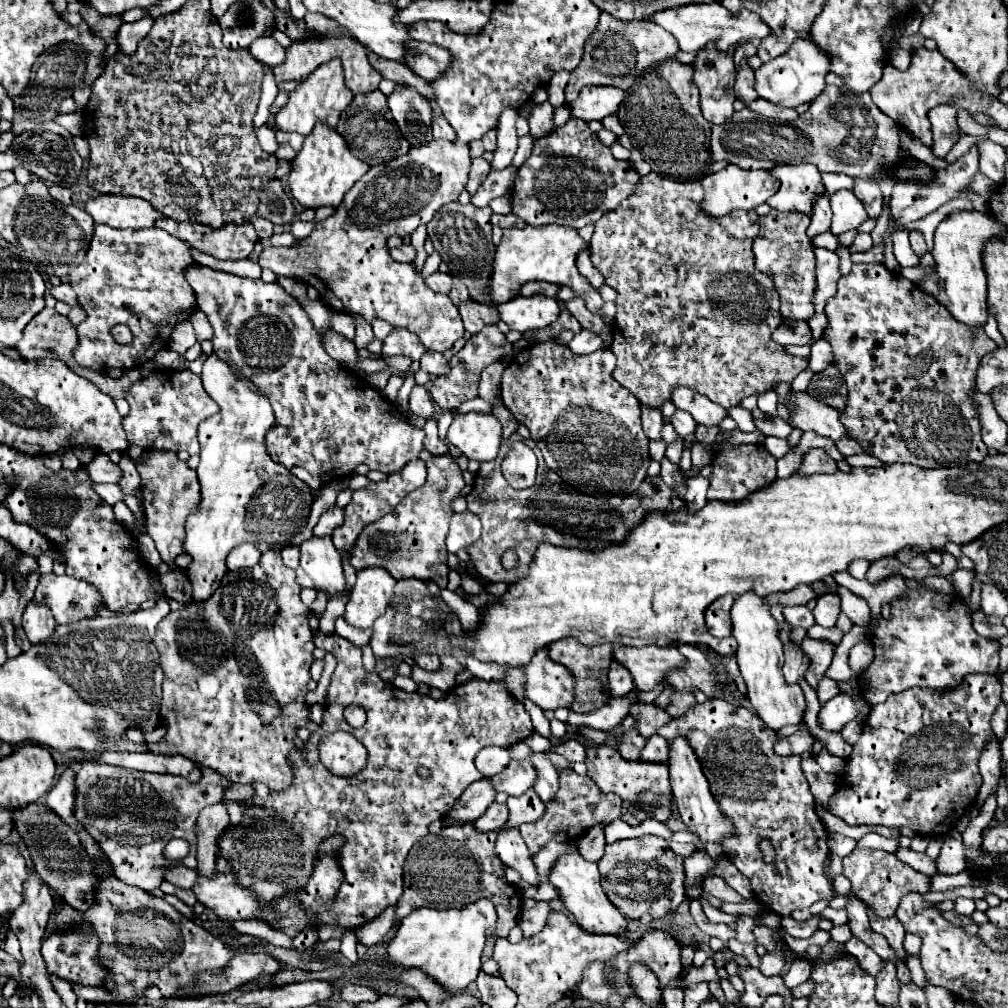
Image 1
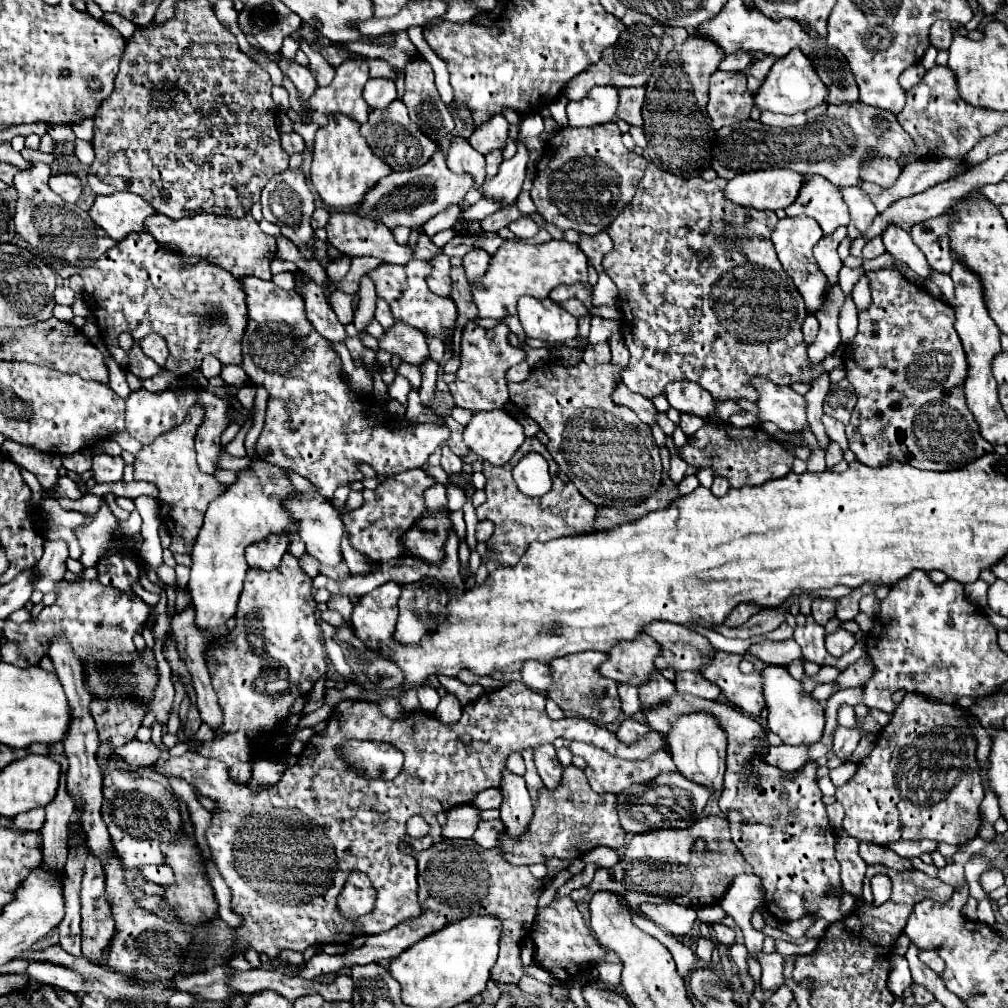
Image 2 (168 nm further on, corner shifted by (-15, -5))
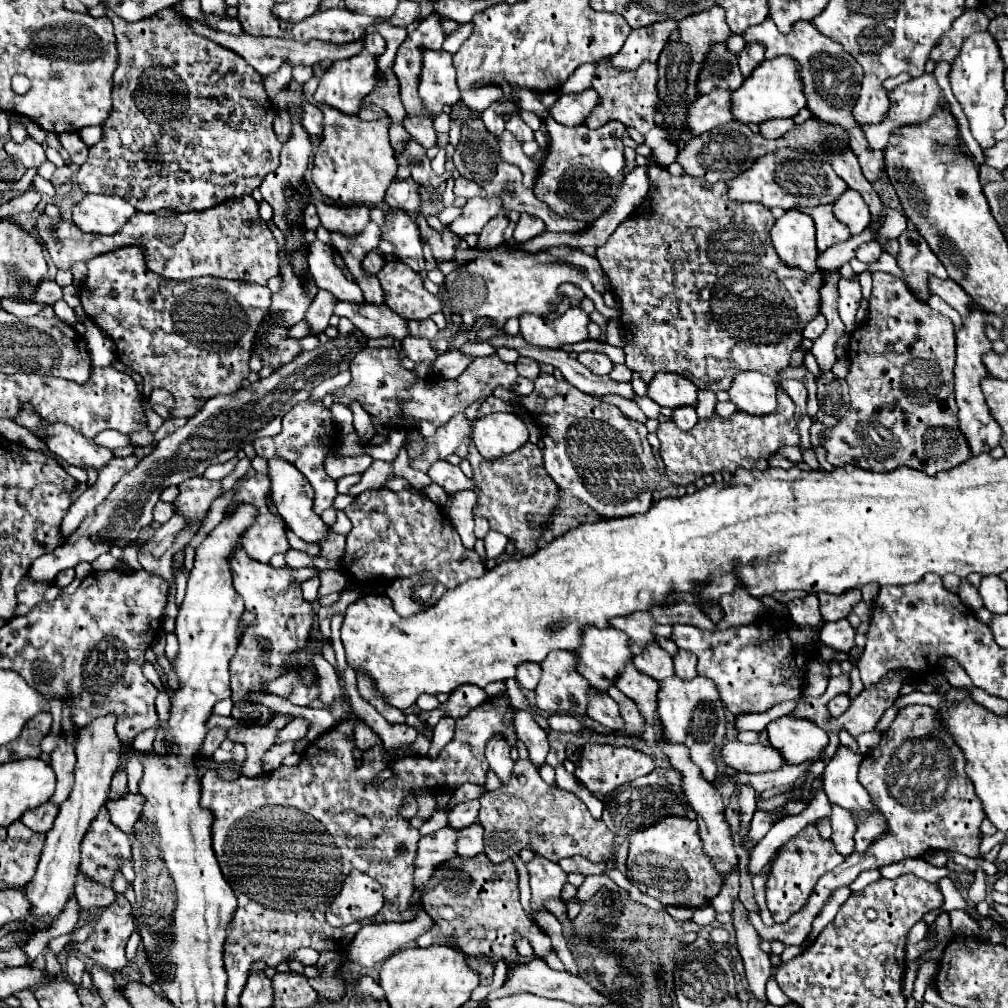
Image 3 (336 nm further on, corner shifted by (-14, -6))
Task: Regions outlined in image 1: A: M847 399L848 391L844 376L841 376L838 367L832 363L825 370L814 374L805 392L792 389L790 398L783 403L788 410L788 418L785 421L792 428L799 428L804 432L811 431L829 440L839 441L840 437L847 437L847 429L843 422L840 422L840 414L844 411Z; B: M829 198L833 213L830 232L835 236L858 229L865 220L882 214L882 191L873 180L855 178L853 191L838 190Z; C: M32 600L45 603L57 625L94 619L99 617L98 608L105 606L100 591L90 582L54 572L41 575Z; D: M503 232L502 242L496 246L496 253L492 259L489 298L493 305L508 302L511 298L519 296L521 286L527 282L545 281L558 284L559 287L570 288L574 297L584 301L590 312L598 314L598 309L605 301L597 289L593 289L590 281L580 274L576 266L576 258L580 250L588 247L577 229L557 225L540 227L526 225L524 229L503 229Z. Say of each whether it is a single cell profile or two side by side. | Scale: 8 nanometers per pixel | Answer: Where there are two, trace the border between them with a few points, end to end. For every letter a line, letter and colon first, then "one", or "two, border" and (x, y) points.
A: two, border (805, 392), (823, 403), (841, 412)
B: two, border (853, 190), (853, 193), (863, 204), (868, 218)
C: one
D: one

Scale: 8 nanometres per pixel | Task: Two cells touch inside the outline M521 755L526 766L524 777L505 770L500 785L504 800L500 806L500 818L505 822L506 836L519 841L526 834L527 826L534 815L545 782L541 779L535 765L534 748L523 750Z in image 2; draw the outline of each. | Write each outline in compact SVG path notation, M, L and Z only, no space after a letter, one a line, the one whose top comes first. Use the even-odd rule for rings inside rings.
M527 748L523 750L521 755L526 766L526 773L524 775L526 787L531 796L532 804L538 806L538 801L542 790L545 789L545 782L541 779L537 767L535 765L534 748Z
M505 770L500 788L504 798L500 806L500 818L505 822L506 836L519 841L526 834L534 815L534 805L525 778Z

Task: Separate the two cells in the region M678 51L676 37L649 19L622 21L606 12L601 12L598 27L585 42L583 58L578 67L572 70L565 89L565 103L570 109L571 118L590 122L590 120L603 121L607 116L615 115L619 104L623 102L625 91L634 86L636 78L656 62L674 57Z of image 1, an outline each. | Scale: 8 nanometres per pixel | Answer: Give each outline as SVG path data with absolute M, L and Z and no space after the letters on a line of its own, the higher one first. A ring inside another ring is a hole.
M601 12L599 24L585 42L583 58L569 76L565 89L565 103L575 101L583 86L616 86L627 91L636 83L636 78L656 62L674 57L679 51L678 41L656 23L645 20L622 21Z
M583 86L575 101L570 102L571 118L584 120L601 120L615 115L619 104L623 102L625 91L616 86Z

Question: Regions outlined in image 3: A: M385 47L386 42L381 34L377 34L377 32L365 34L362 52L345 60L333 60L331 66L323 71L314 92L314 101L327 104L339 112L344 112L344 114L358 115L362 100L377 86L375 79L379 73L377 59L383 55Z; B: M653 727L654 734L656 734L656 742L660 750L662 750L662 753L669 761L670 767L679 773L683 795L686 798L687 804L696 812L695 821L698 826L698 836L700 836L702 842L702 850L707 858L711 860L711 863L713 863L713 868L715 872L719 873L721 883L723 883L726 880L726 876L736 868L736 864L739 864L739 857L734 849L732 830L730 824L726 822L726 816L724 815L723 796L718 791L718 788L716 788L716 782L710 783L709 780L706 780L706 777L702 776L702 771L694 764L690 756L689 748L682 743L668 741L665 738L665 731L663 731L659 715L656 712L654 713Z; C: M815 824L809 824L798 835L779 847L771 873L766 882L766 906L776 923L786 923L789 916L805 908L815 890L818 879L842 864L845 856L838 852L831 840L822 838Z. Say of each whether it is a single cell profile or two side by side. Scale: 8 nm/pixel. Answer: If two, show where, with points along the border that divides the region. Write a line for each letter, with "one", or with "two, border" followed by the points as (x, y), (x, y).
A: one
B: one
C: one

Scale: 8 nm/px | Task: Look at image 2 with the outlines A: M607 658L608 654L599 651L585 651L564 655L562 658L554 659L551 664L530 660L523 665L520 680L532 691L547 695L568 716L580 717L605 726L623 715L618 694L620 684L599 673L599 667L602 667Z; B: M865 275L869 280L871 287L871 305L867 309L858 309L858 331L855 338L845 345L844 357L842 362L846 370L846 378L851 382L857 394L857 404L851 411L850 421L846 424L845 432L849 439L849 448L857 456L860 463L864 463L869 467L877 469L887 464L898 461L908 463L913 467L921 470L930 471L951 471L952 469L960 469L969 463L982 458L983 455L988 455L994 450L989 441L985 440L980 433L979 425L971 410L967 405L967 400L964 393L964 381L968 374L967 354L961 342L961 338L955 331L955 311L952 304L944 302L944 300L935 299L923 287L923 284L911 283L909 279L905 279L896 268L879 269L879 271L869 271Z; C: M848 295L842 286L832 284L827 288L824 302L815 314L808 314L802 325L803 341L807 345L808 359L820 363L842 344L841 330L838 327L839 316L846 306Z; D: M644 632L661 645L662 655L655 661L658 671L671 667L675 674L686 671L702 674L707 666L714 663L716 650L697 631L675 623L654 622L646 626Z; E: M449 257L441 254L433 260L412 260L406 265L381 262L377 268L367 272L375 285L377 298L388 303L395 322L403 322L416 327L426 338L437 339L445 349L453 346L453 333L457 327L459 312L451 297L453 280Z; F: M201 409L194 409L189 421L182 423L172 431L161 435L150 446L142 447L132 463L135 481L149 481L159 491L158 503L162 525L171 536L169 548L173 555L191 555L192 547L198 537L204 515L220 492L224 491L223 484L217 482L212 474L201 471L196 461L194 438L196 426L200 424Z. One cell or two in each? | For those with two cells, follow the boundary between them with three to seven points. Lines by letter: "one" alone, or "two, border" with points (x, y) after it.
A: two, border (548, 664), (547, 666), (552, 674), (553, 681), (545, 694)
B: one
C: two, border (814, 314), (818, 322), (818, 329), (815, 338), (807, 345)
D: one
E: two, border (430, 260), (431, 274), (426, 279), (427, 285), (433, 292), (441, 296), (450, 296)
F: one

